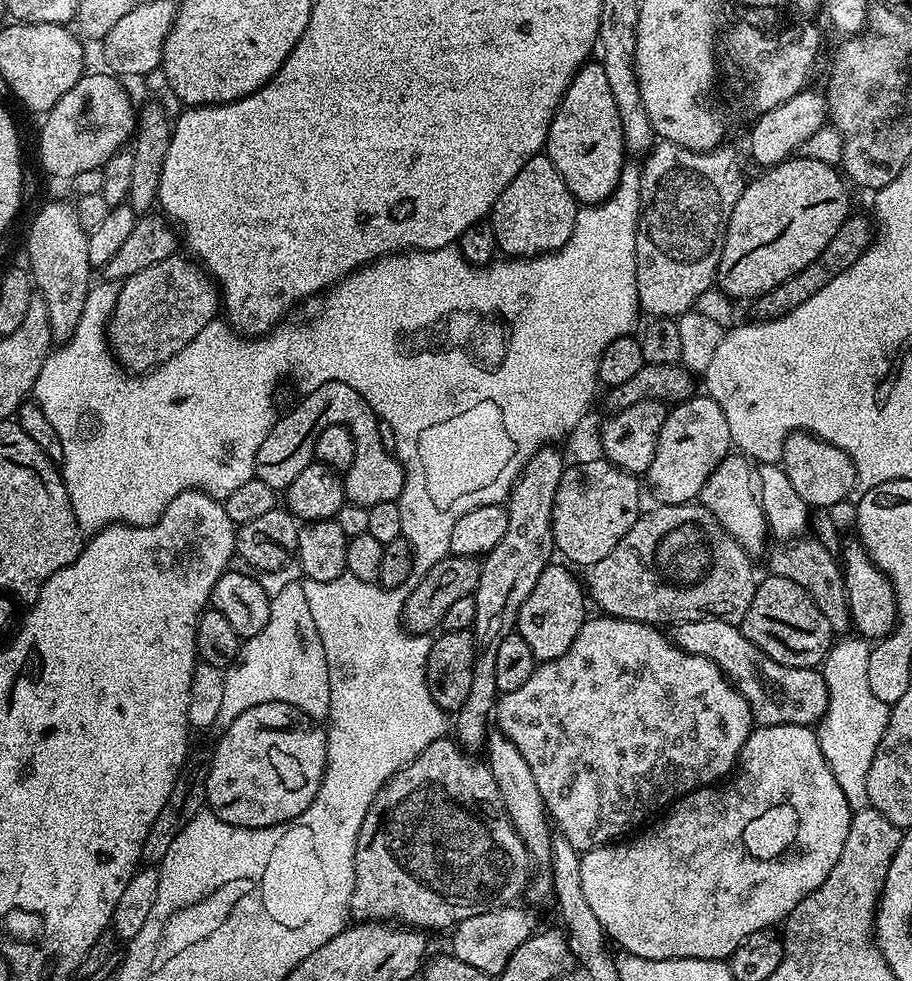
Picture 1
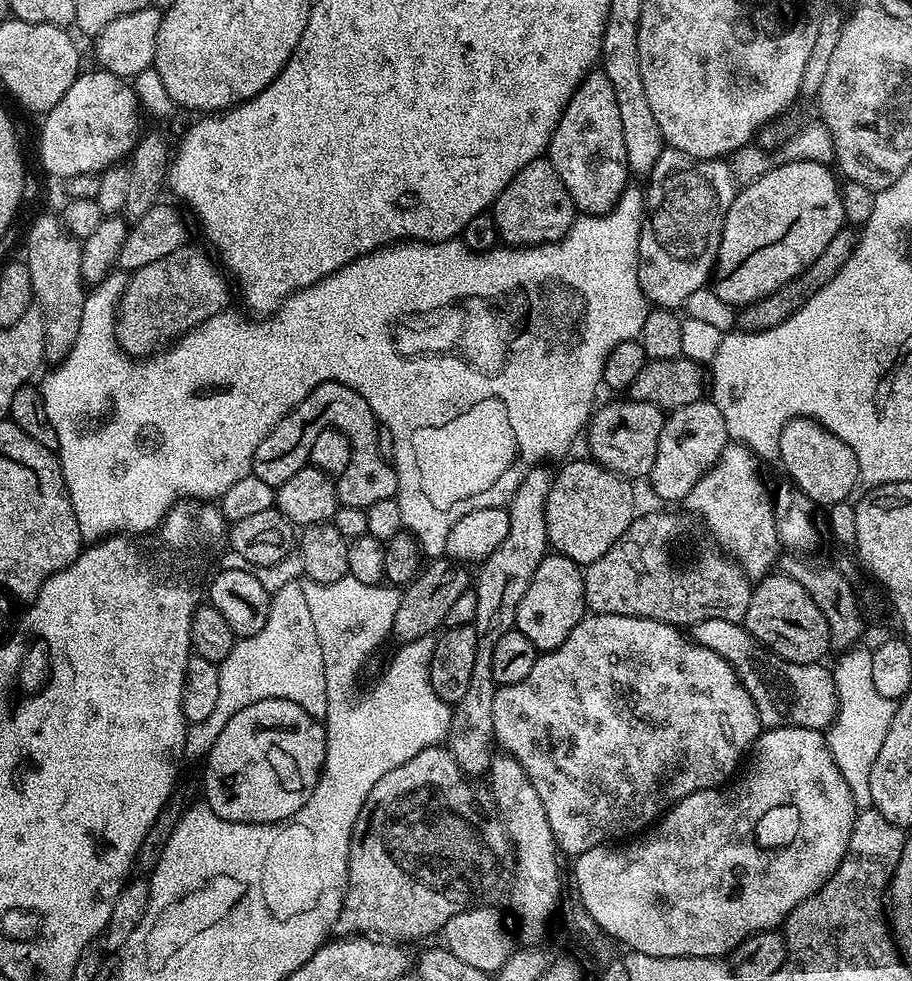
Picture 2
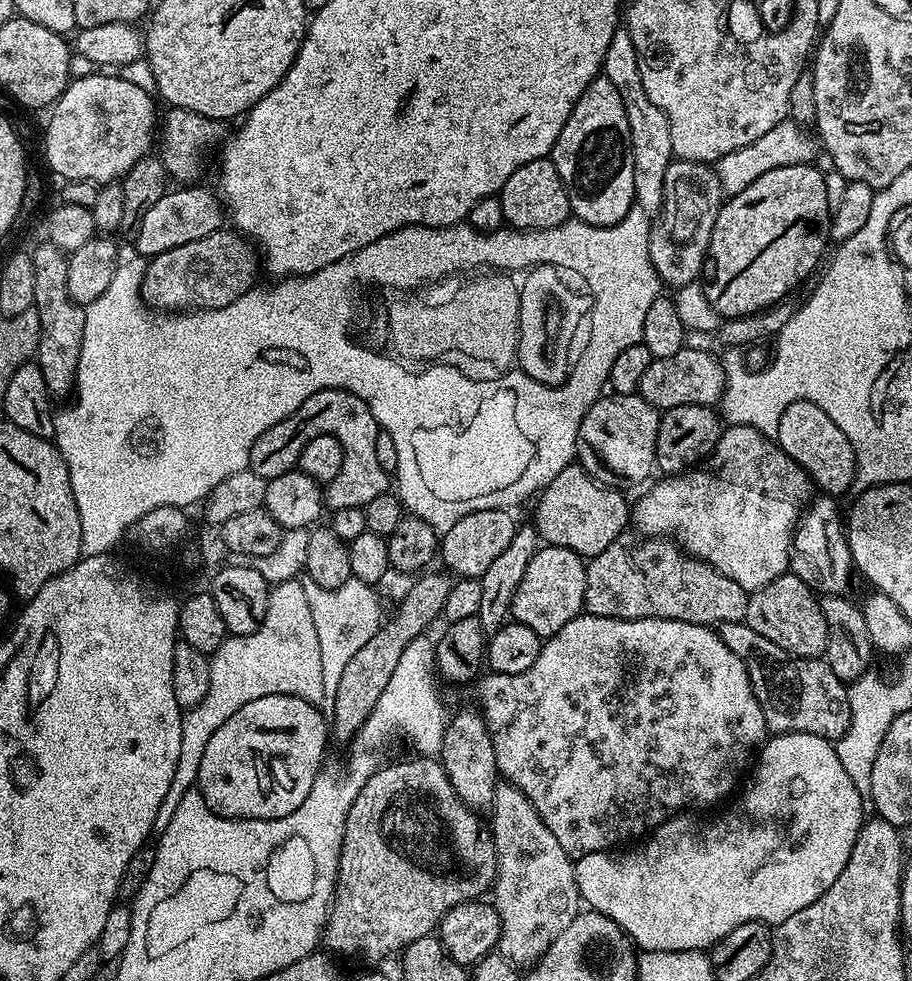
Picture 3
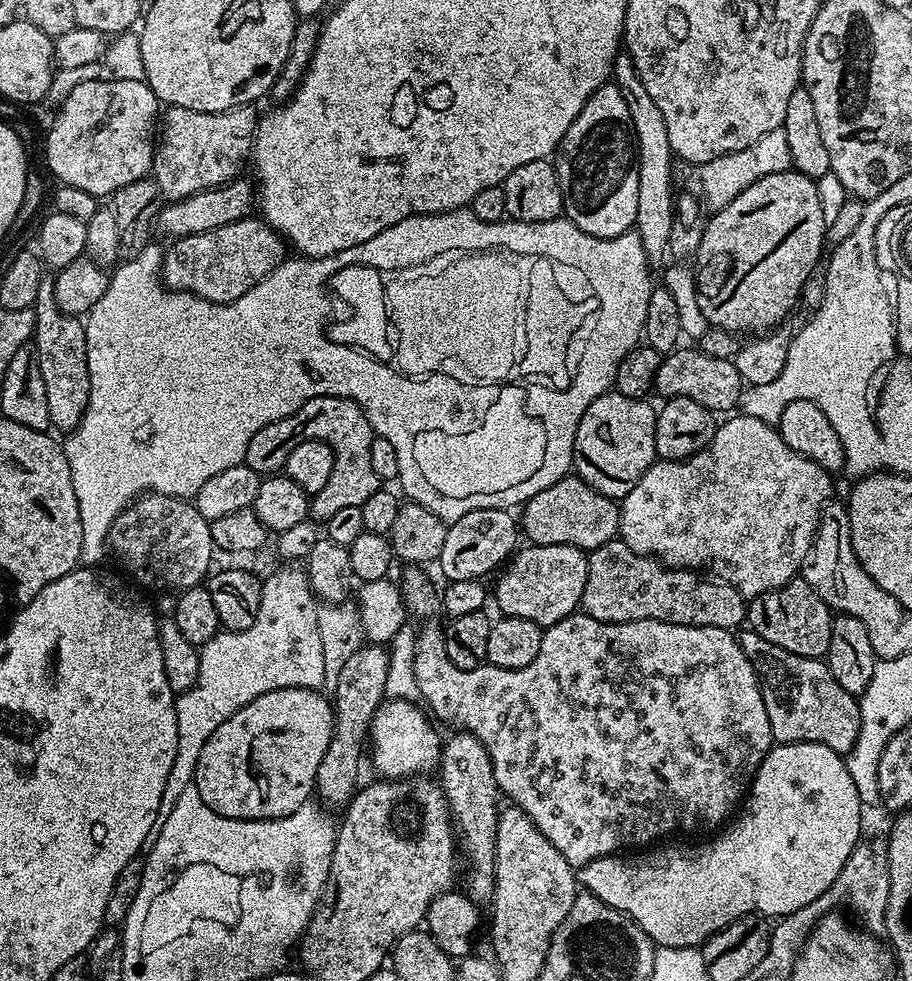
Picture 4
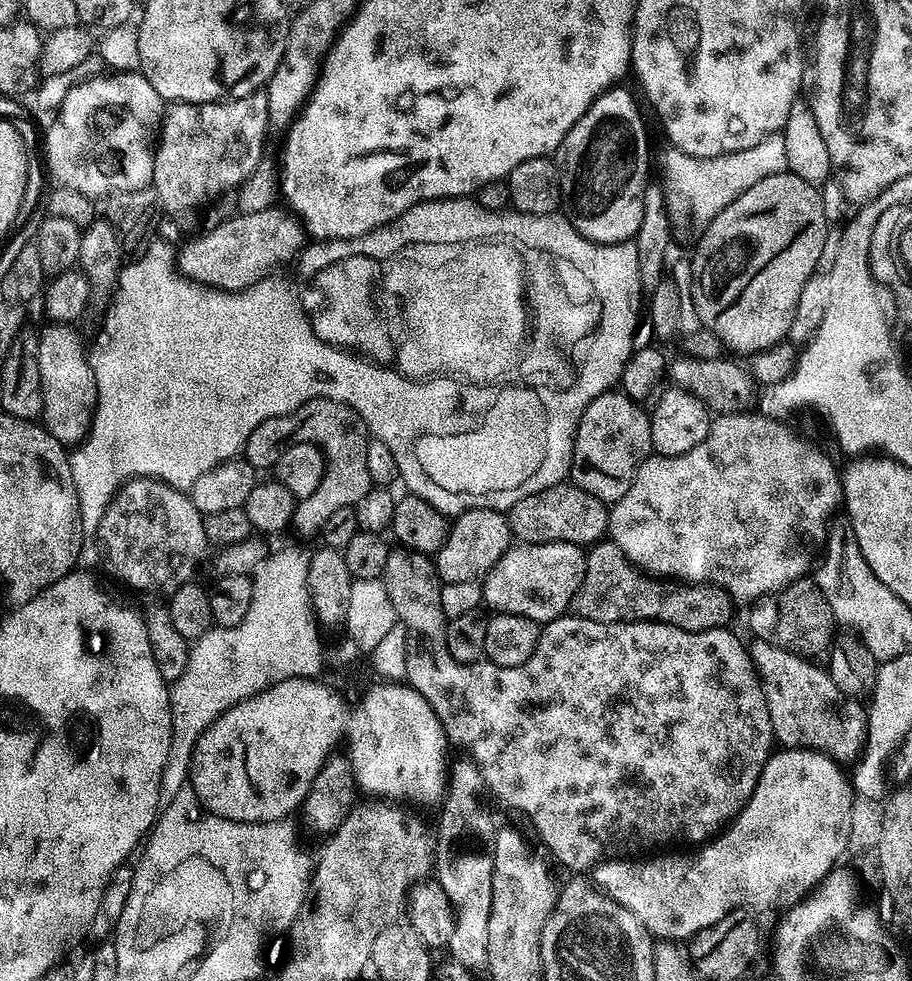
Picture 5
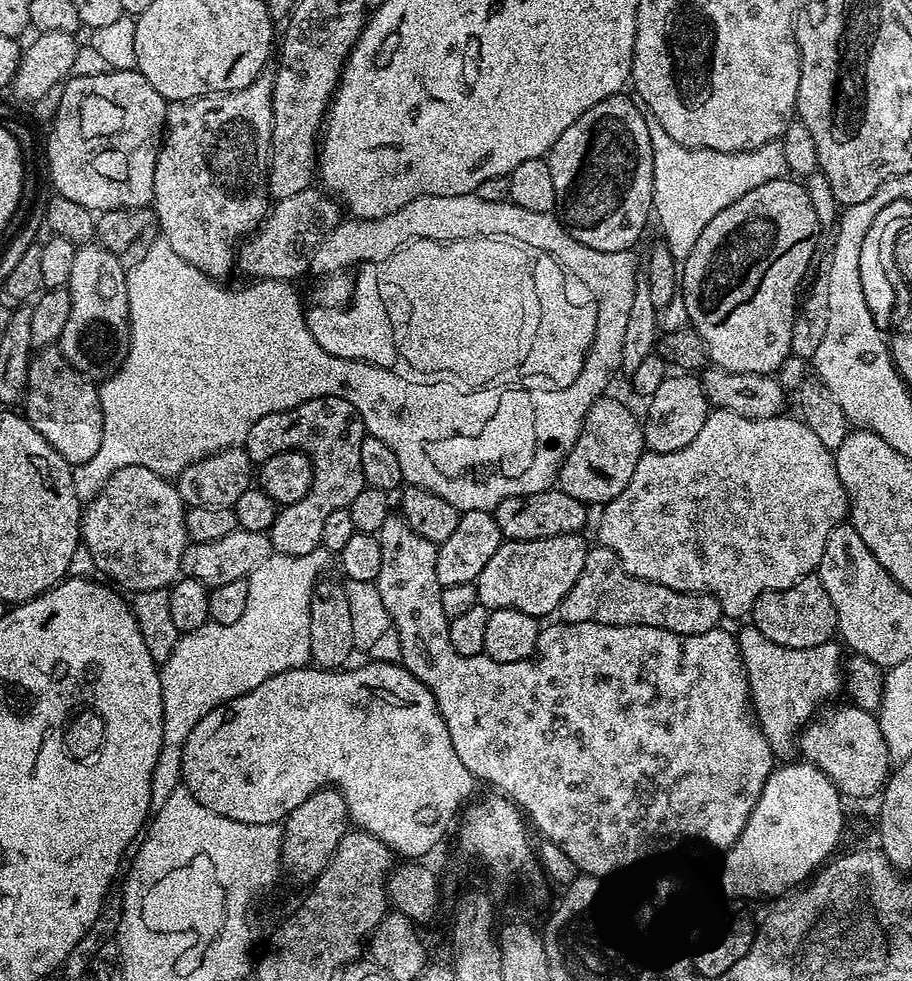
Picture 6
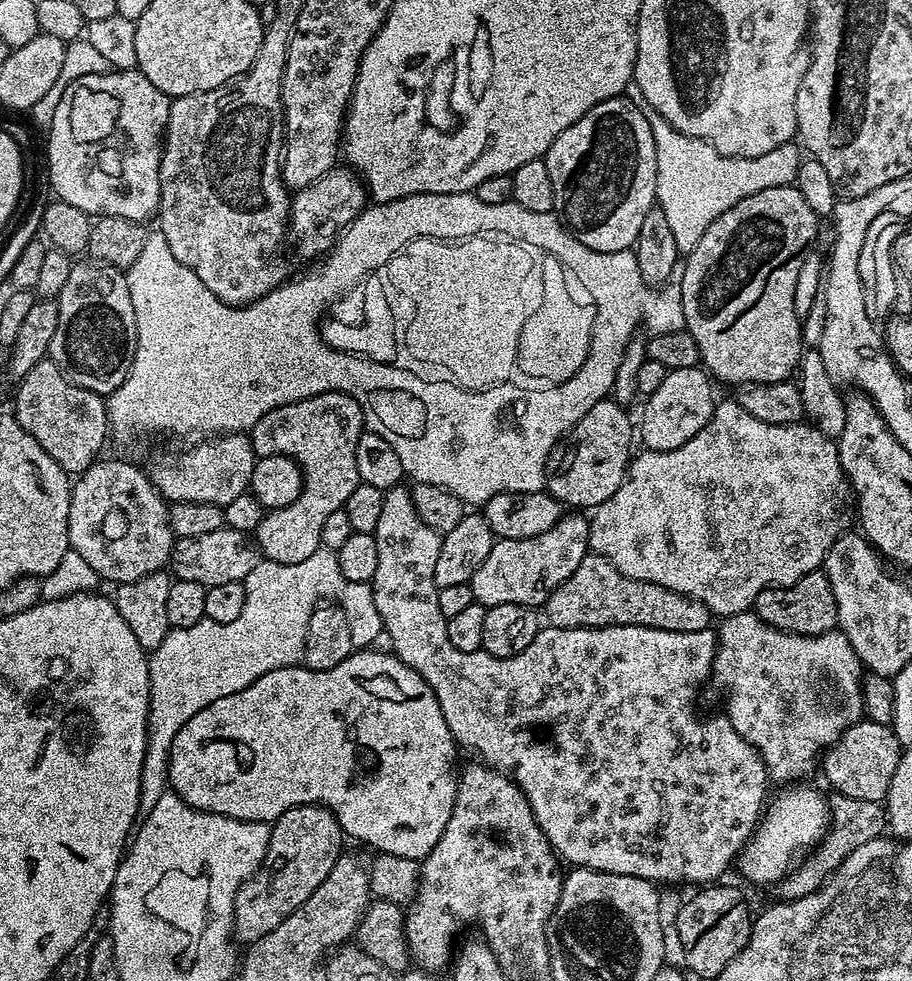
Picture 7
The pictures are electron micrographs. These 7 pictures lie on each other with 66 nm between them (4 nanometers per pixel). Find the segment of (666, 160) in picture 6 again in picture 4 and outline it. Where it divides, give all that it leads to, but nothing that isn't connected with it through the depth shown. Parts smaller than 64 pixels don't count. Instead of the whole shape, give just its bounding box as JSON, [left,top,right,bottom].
[695,127,792,209]

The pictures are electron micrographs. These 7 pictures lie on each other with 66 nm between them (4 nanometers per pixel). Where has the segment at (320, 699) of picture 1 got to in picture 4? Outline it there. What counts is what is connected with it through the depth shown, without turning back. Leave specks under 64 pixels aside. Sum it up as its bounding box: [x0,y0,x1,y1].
[158,567,325,818]

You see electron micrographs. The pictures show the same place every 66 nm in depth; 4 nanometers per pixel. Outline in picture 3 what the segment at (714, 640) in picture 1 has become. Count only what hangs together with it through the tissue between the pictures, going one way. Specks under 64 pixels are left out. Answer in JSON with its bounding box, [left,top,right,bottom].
[718,620,850,742]

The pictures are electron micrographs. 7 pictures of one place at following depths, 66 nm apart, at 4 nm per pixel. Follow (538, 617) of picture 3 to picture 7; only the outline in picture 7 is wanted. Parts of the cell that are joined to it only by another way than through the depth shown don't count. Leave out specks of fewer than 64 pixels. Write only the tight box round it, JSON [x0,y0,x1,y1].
[472,514,590,609]

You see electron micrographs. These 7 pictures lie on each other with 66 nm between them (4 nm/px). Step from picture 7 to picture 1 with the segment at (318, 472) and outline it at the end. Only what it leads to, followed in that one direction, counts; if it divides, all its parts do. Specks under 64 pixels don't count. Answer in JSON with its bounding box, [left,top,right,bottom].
[257,382,404,502]

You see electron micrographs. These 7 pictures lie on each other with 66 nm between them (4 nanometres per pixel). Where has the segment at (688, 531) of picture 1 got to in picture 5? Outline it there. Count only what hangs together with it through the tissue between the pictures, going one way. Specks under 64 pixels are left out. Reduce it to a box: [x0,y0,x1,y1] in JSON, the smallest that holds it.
[571,538,734,632]

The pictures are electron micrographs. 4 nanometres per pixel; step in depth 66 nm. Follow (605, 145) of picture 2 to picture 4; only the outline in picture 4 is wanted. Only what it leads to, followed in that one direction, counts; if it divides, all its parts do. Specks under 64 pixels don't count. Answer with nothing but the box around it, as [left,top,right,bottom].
[555,82,638,238]

